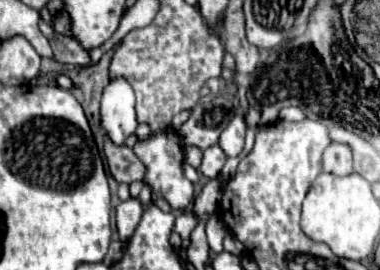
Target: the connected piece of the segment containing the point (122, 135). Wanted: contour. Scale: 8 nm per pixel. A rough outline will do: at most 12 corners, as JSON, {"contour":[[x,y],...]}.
{"contour":[[123,76],[103,90],[101,126],[123,144],[139,126]]}

